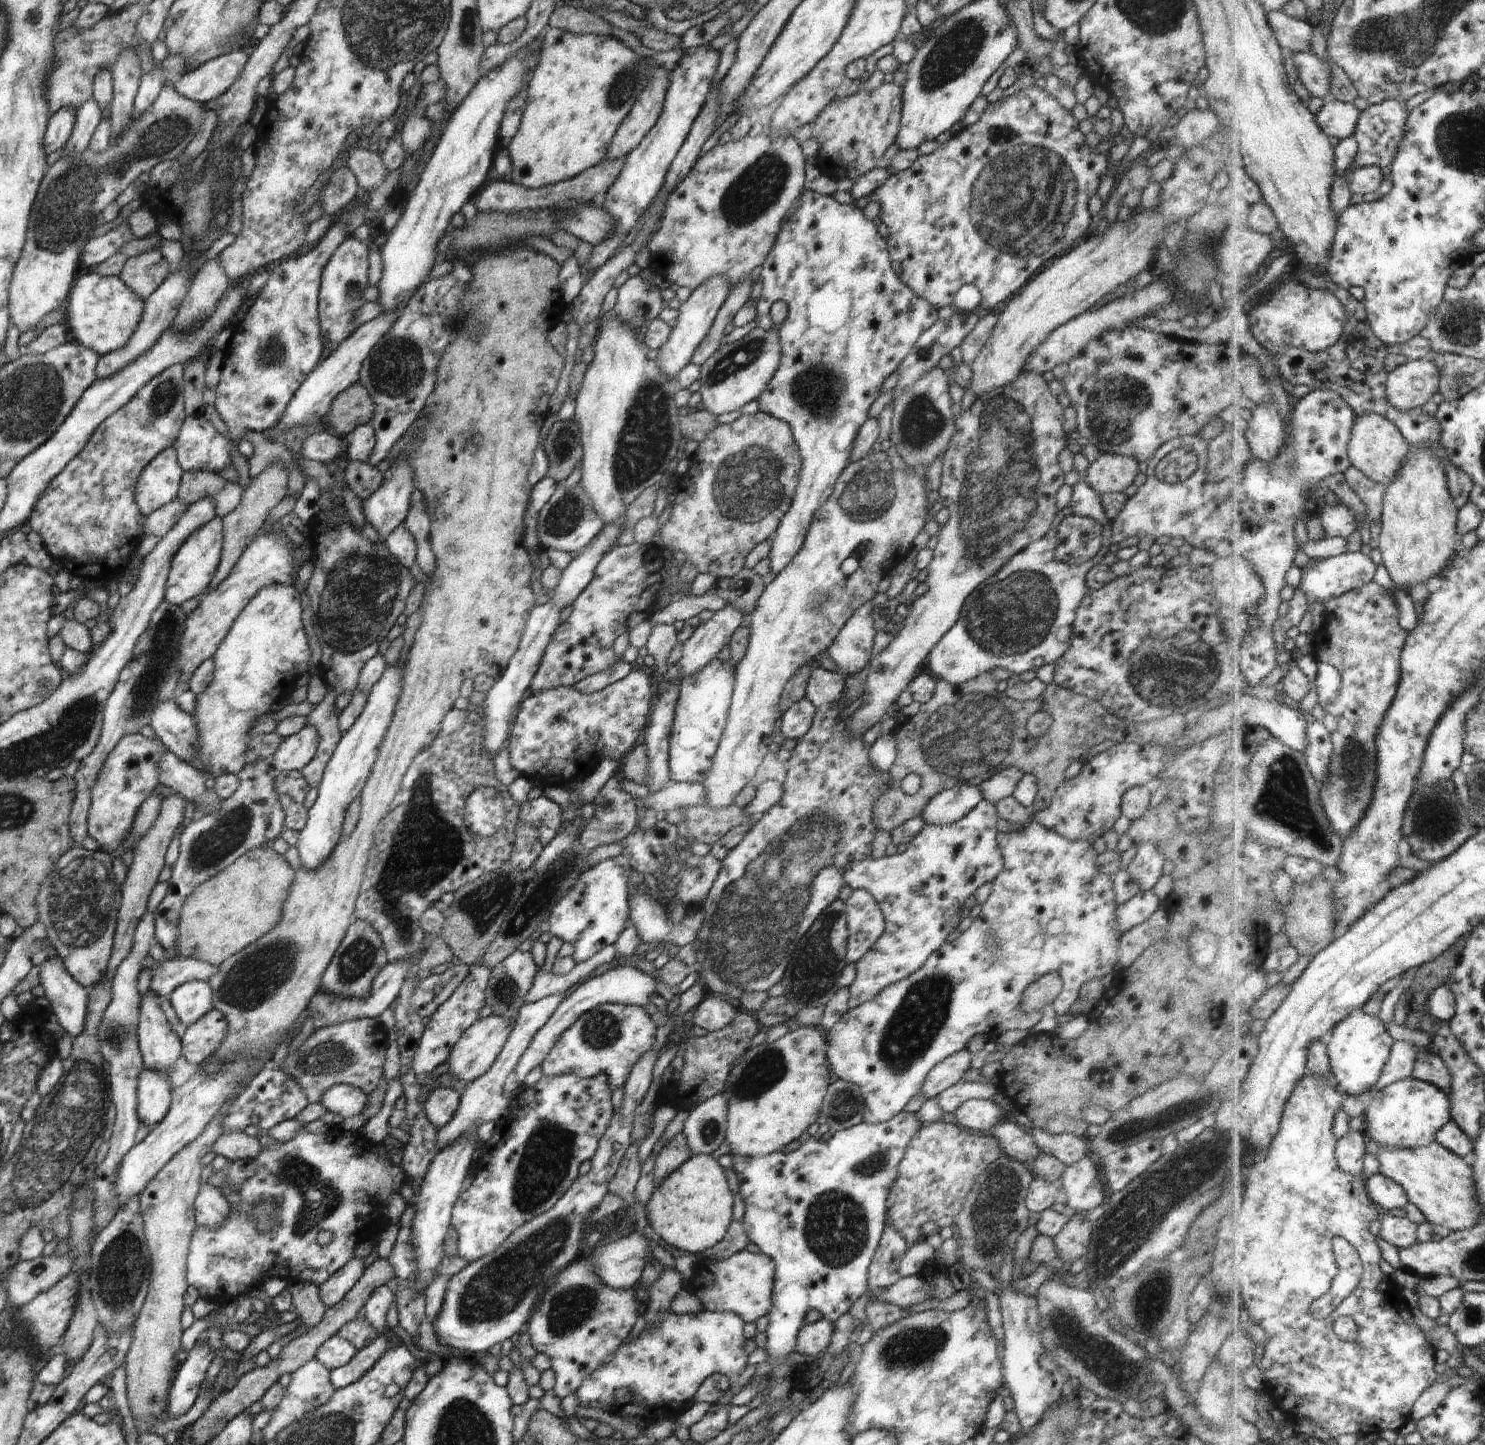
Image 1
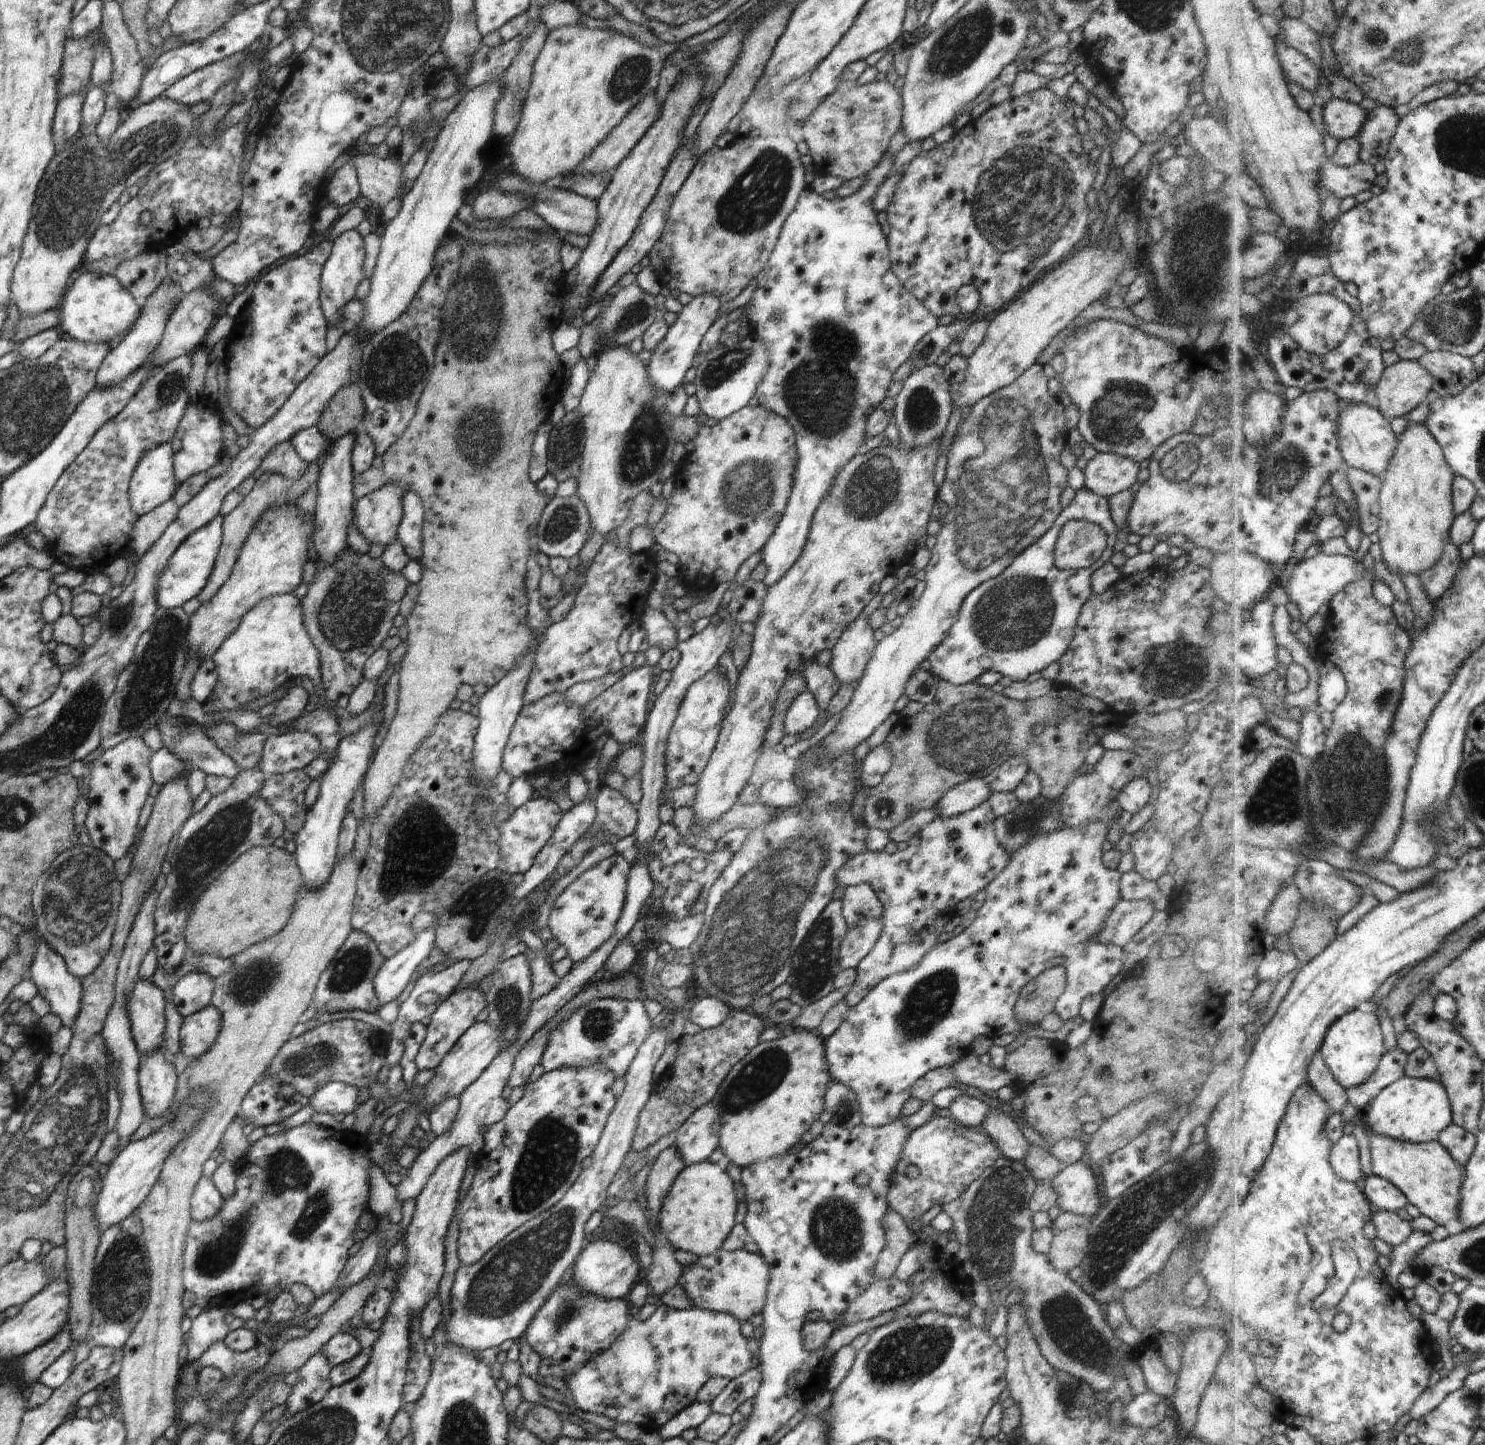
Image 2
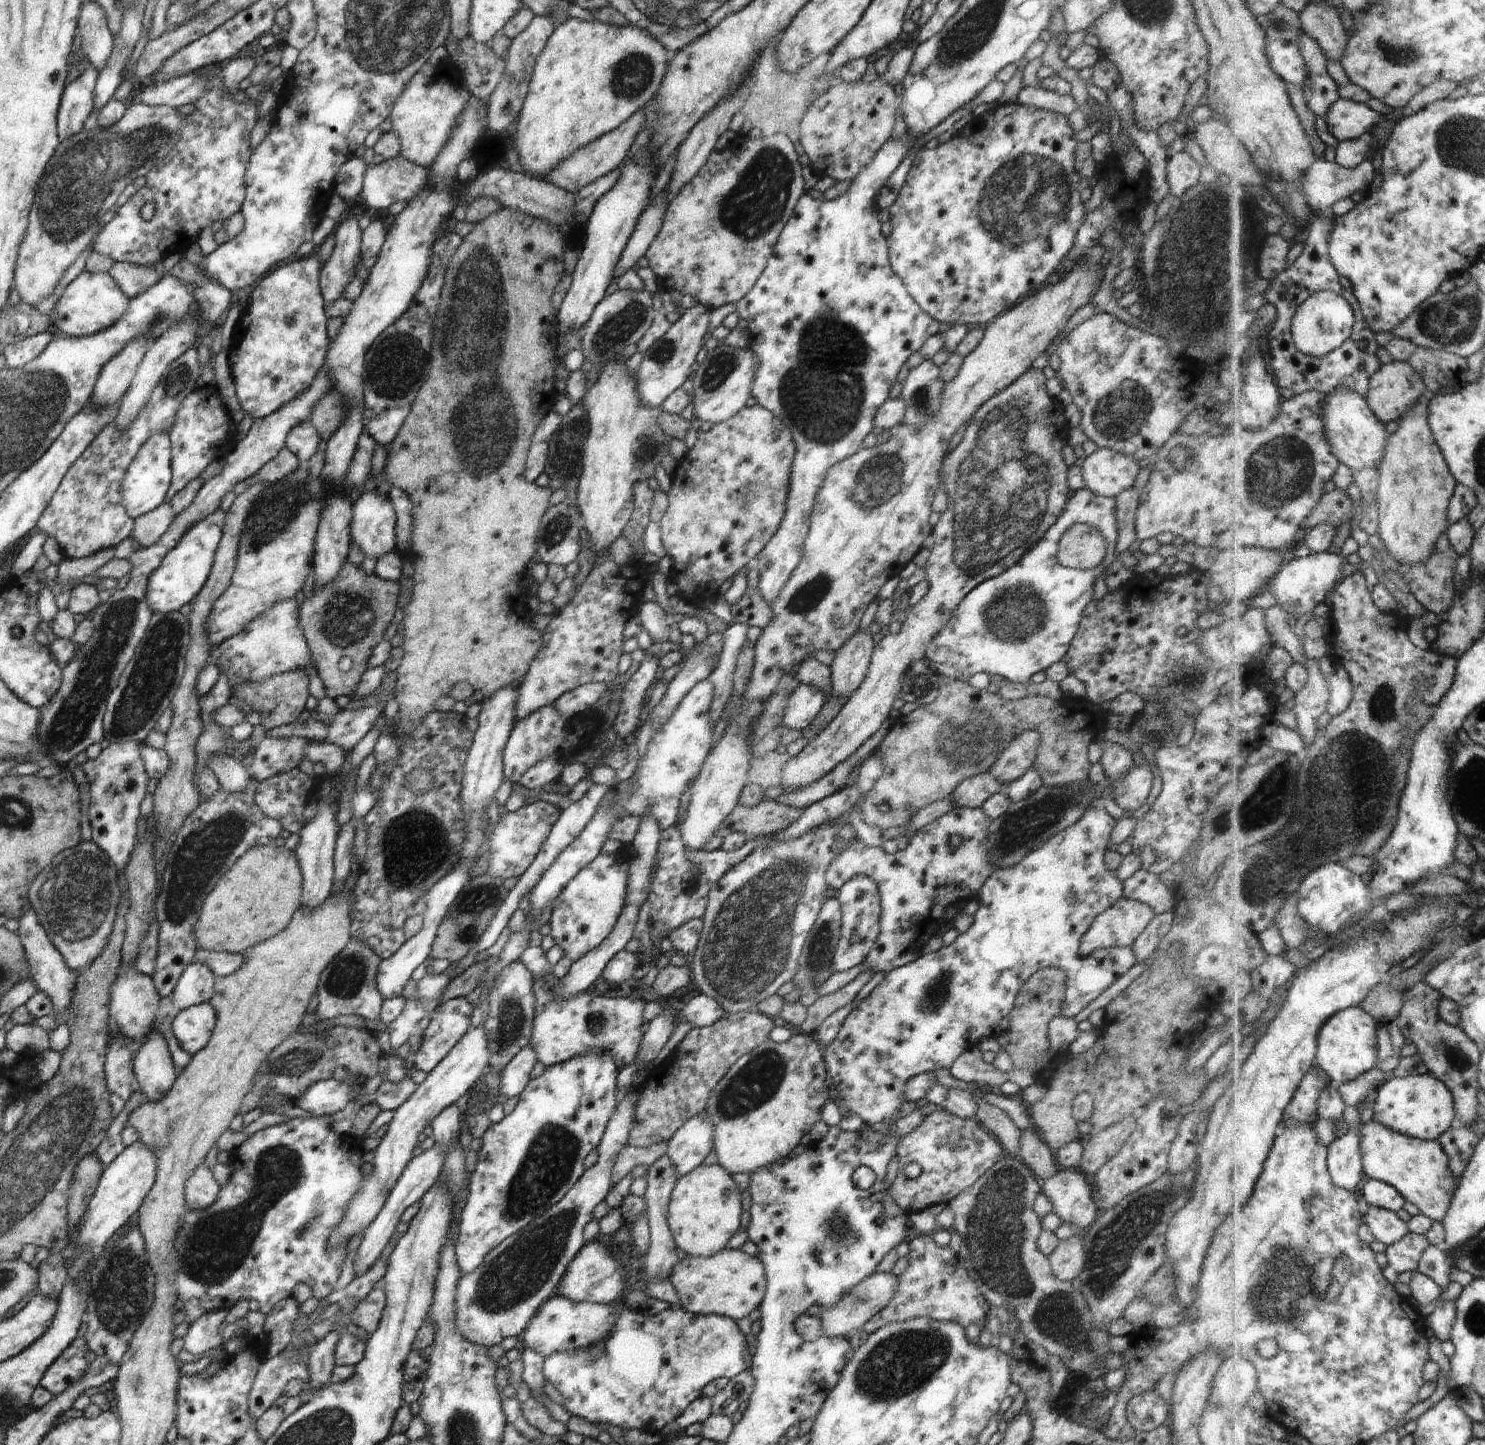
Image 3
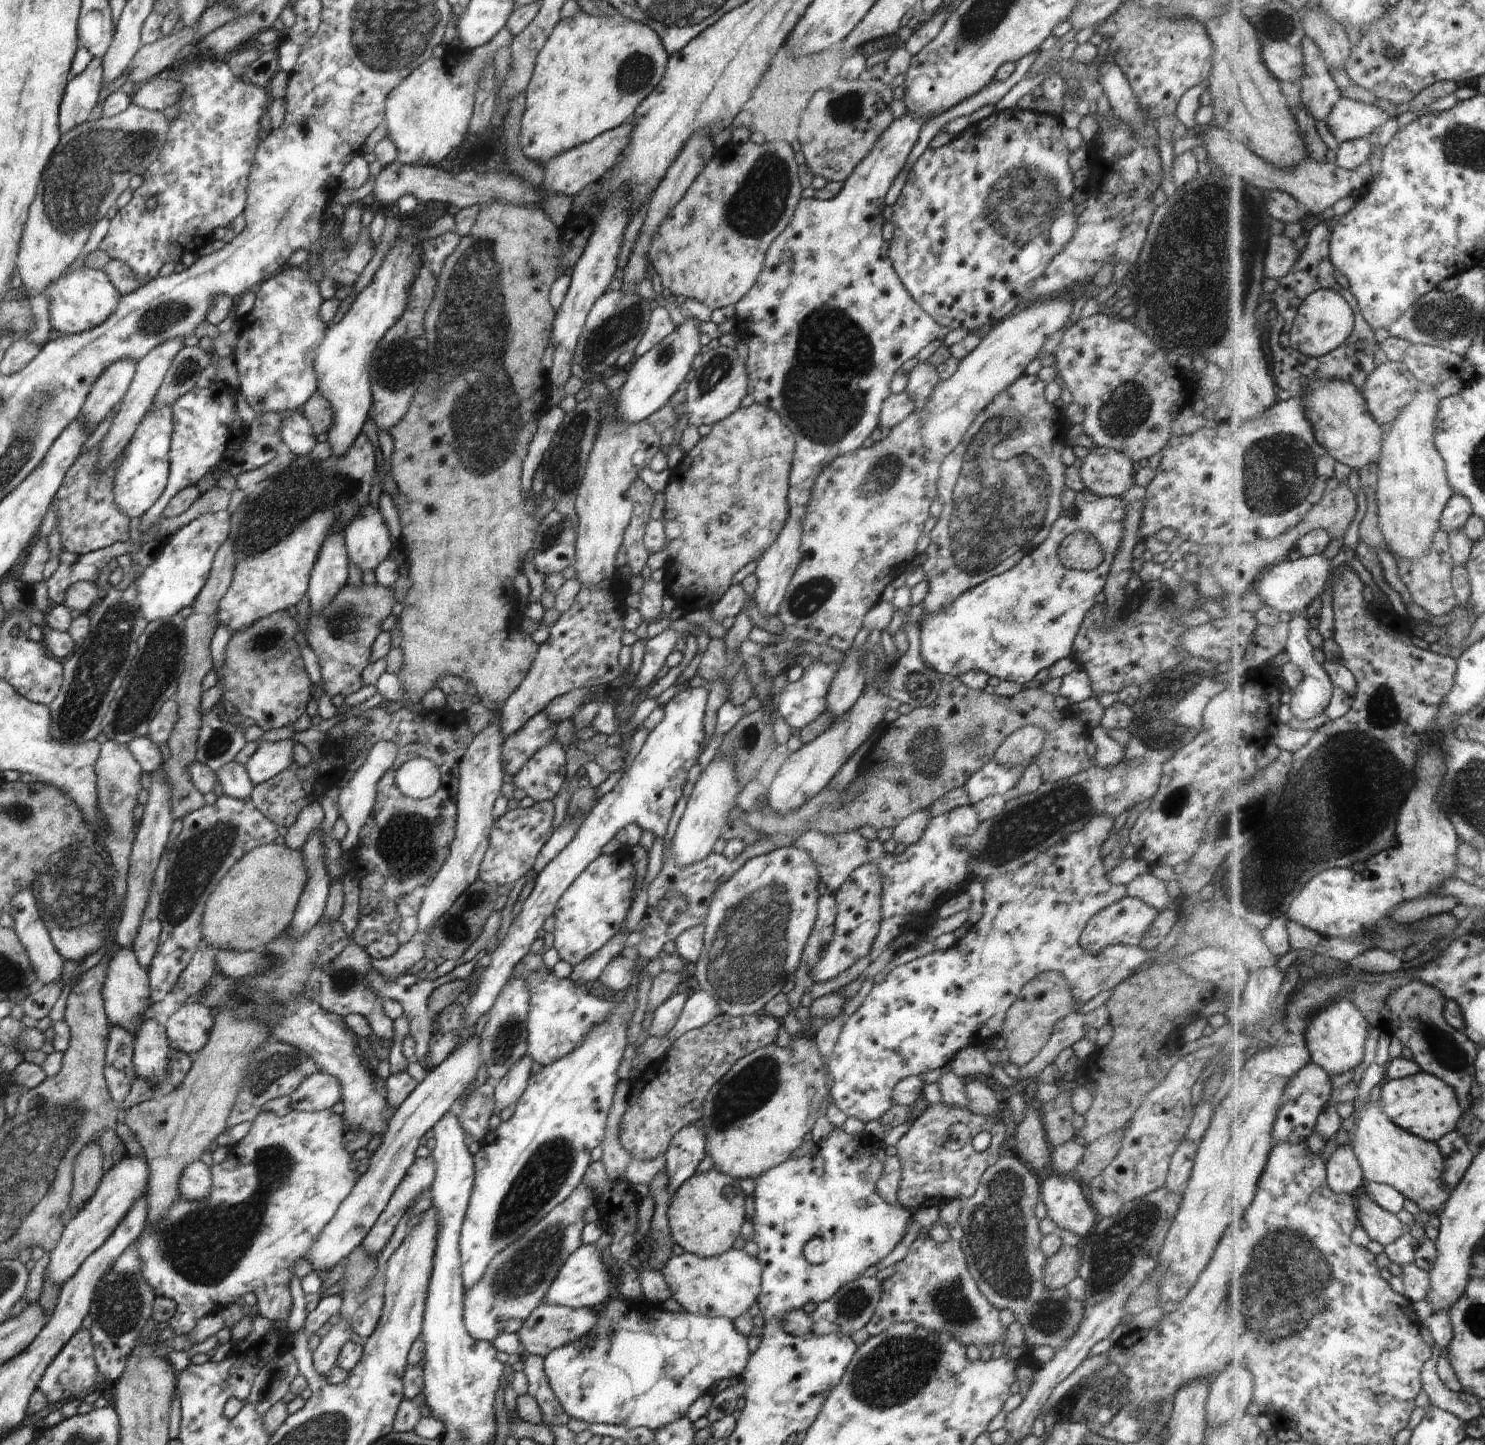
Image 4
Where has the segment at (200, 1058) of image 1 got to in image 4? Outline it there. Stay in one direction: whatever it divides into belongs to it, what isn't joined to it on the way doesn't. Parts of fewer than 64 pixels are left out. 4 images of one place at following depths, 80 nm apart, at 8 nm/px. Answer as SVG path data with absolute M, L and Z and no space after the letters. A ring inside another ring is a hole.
M203 1001L184 1003L174 1010L163 1026L169 1046L194 1055L207 1042L213 1025L214 1011Z

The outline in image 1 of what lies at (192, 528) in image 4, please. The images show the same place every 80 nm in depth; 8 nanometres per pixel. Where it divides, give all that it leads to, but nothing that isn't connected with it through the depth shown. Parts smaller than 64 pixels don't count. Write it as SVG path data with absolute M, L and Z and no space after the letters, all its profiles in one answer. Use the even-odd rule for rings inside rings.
M218 515L204 526L194 530L193 534L180 546L180 550L172 556L171 568L168 570L164 600L170 604L182 605L187 600L205 593L216 574L223 546L223 523Z

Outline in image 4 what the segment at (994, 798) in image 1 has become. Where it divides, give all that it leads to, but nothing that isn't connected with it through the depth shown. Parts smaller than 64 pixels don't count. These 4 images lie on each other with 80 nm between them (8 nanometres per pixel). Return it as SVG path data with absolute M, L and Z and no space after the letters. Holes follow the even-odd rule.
M1034 725L1014 731L996 749L992 760L1006 768L1016 769L1038 758L1045 739L1045 732Z

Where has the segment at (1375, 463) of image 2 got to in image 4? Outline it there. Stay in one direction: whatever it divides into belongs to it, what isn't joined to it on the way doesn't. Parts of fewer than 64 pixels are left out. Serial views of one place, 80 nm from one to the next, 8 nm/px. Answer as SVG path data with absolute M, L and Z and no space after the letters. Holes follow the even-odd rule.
M1339 378L1316 381L1303 391L1303 395L1308 404L1306 414L1313 422L1317 438L1337 461L1360 469L1368 466L1373 456L1380 457L1386 435L1371 413L1364 390L1356 383Z

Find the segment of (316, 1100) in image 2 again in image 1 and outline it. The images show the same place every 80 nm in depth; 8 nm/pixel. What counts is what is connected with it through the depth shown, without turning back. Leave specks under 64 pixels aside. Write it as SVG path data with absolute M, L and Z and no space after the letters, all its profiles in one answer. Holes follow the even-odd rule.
M336 1084L326 1090L320 1103L326 1111L334 1113L341 1120L361 1114L368 1096L360 1088L346 1084Z

